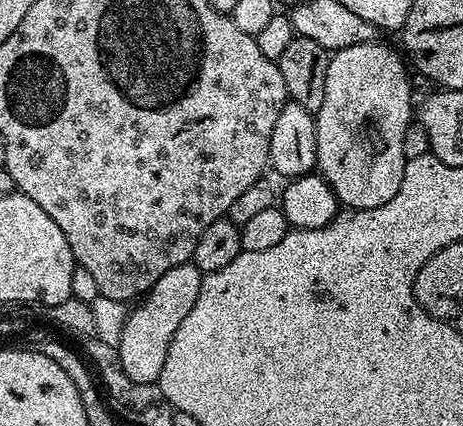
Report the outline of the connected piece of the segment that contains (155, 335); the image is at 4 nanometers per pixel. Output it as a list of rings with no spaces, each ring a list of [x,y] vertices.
[[[194,261],[177,264],[177,268],[169,268],[169,272],[130,307],[117,343],[121,368],[125,368],[129,380],[137,380],[137,384],[158,383],[161,368],[165,368],[165,352],[169,352],[169,344],[177,328],[181,328],[181,320],[193,312],[203,276],[204,271],[196,268]]]

